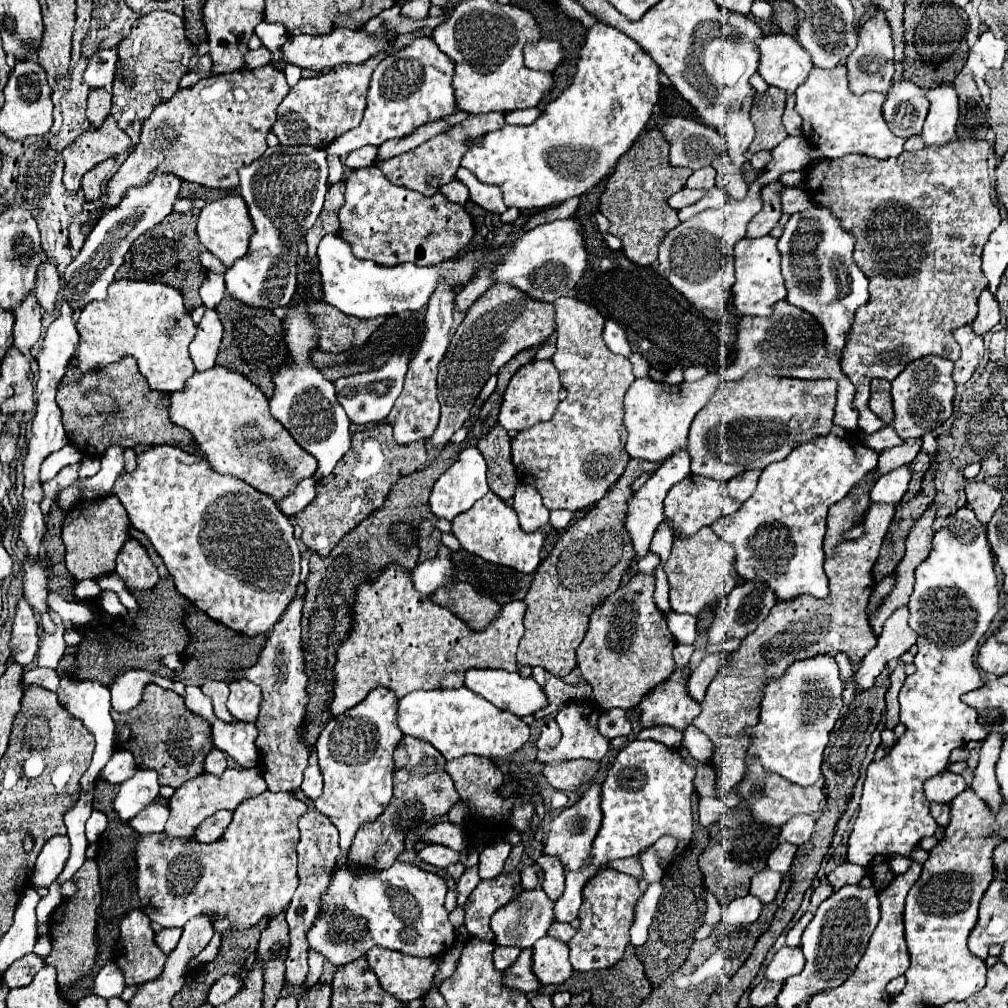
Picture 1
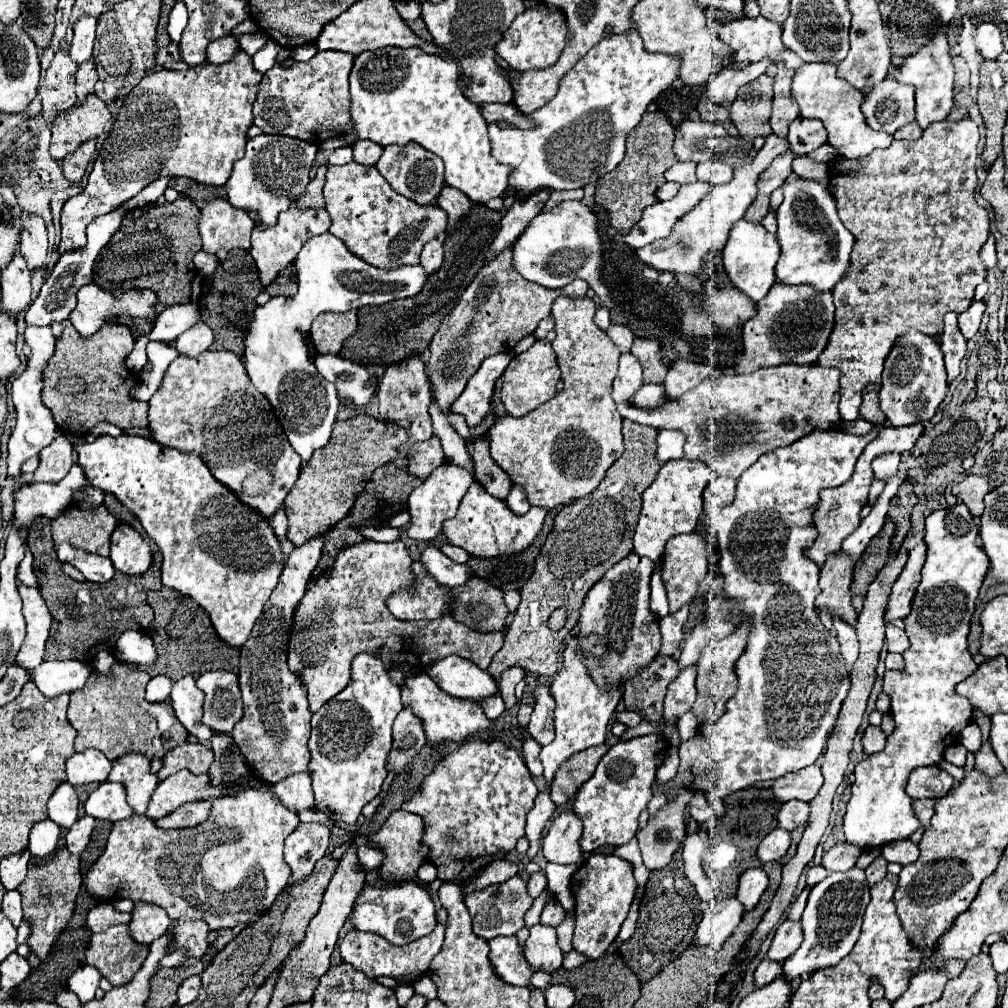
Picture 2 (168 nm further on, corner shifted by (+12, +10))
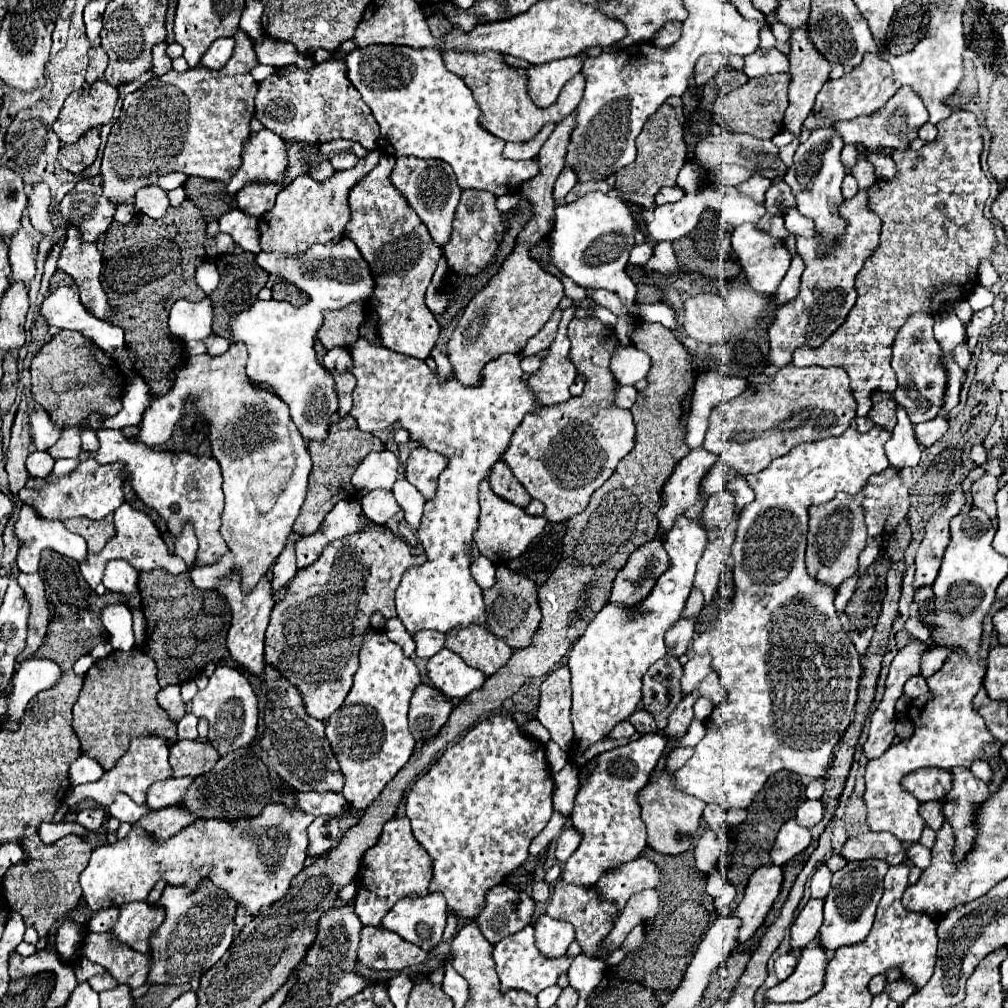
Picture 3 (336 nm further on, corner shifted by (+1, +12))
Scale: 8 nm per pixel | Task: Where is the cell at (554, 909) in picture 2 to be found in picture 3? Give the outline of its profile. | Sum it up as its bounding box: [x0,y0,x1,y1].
[547,880,619,958]

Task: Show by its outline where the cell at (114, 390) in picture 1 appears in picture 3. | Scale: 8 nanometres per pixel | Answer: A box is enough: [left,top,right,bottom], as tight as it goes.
[31,330,121,428]

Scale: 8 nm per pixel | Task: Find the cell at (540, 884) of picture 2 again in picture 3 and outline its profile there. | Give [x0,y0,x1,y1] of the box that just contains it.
[533,882,549,904]

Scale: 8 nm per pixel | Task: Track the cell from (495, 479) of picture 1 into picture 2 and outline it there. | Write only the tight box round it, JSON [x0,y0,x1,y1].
[472,438,512,500]

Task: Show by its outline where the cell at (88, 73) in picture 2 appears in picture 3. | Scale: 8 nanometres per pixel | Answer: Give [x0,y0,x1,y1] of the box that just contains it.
[87,46,107,82]

